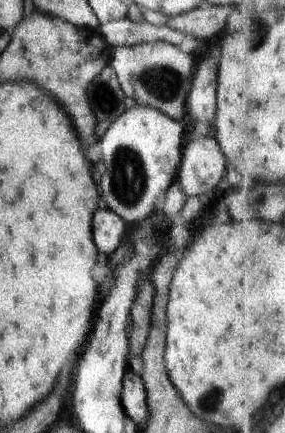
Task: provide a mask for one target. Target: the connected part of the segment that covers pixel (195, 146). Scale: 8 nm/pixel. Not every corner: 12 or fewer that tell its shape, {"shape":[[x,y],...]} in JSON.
{"shape":[[212,135],[183,148],[177,182],[211,202],[228,164]]}

